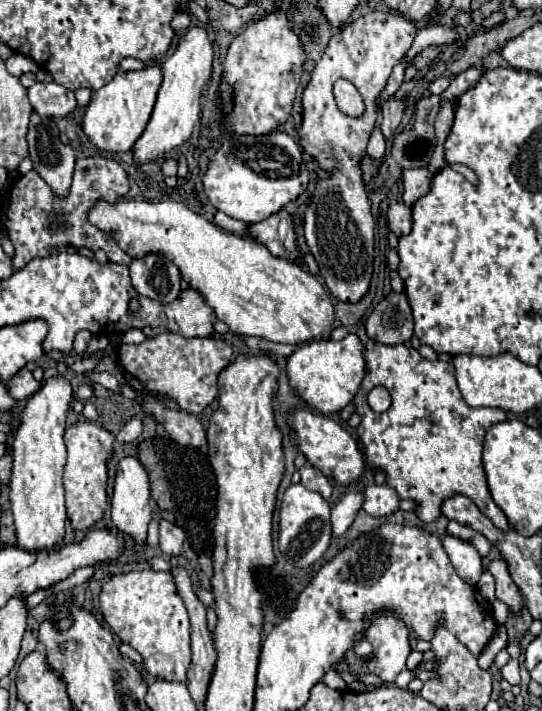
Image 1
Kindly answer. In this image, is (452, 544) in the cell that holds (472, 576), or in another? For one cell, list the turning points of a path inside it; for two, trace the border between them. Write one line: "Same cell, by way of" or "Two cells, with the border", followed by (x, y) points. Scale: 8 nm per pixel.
Same cell, by way of (470, 557)

